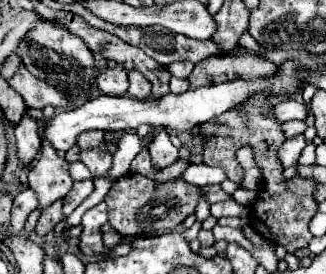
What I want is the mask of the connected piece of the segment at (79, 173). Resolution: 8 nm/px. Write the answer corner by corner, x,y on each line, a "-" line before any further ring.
72,163
70,165
70,175
74,181
82,181
82,179
92,179
92,173
88,171
88,167
84,163

